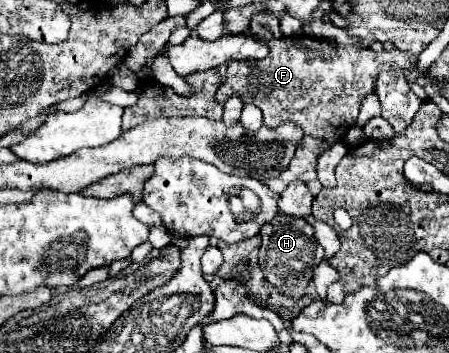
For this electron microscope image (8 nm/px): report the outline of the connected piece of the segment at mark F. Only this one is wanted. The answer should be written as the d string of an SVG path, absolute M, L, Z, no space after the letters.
M250 29L244 31L246 37L254 37L264 41L270 47L268 57L258 59L258 61L230 61L226 67L226 75L224 81L220 85L220 89L216 91L218 101L224 103L228 97L238 95L244 99L244 103L254 103L262 109L264 113L264 123L268 127L276 127L278 123L290 119L296 121L298 125L304 127L304 139L300 141L300 145L296 147L296 155L290 161L290 167L276 179L268 179L266 185L274 191L274 193L282 193L286 189L286 185L294 179L298 181L312 181L316 179L316 159L322 151L326 151L330 145L334 145L336 141L344 139L348 127L352 127L356 123L356 117L360 113L360 103L364 101L364 97L368 93L372 93L376 75L382 69L412 69L416 67L416 57L408 57L408 53L400 53L398 49L394 51L372 51L372 49L360 49L354 45L336 45L318 37L308 37L308 35L296 35L296 37L278 37L278 39L262 39L256 33L252 33Z

